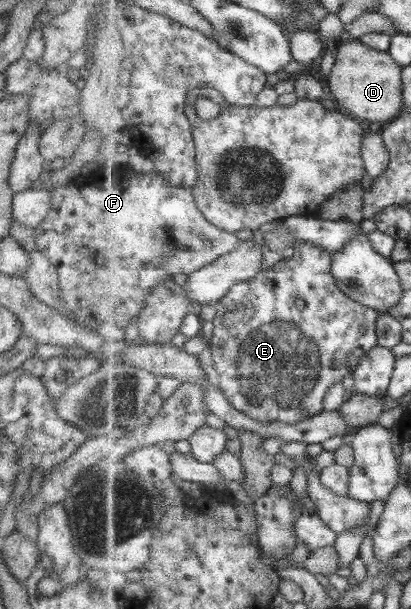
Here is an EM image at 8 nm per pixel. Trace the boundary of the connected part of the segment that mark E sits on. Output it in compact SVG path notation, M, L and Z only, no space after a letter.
M297 242L295 244L295 254L290 259L282 258L271 269L260 272L260 274L246 282L236 283L224 298L216 302L216 315L212 321L214 329L210 339L210 349L215 362L215 370L219 375L219 388L234 408L246 414L246 416L249 415L250 418L258 420L258 422L296 424L321 414L325 411L325 397L330 388L334 384L342 383L346 374L353 374L358 369L362 358L379 344L376 325L380 313L373 308L360 304L357 300L351 299L345 292L342 292L333 275L334 253L327 251L325 248L320 248L317 244Z

